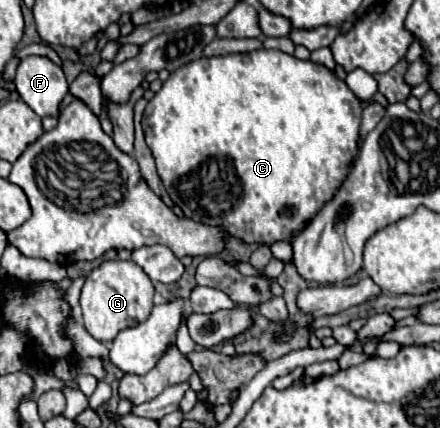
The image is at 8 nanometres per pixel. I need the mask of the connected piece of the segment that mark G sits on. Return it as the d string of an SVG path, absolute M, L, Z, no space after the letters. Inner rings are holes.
M108 260L94 268L90 276L86 278L80 294L80 306L82 306L82 316L84 316L84 326L86 330L102 342L110 342L116 338L120 330L126 330L128 326L138 326L148 318L152 312L152 296L154 296L154 286L150 278L144 274L140 266L132 260Z

